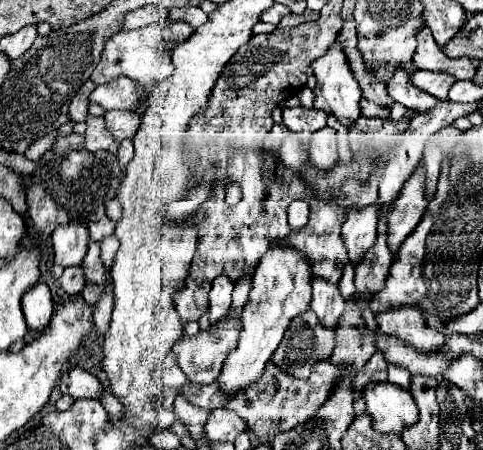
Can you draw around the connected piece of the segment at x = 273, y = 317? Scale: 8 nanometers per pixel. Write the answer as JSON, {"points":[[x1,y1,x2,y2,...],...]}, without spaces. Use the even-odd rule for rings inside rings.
{"points":[[269,247,253,275,253,289,249,293,241,317,243,331,239,335,239,345,227,355,221,375,217,379,221,391,235,395,239,389,249,387,261,377,267,361,271,359,279,341,283,339,291,319,295,315,301,315,301,311,309,309,309,295,311,275,309,261,305,259,305,255,301,255,301,251,293,251,293,247]]}

